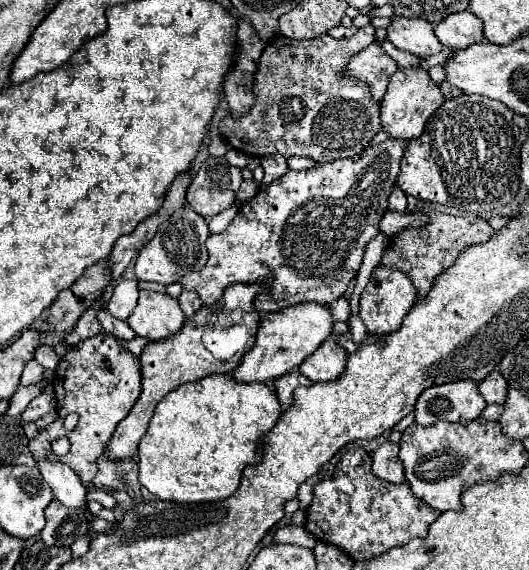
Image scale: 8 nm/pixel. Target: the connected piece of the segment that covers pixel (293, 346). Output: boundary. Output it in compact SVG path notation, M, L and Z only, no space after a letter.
M296 304L270 312L258 328L256 344L244 354L240 366L234 370L232 378L236 382L274 382L284 374L294 372L314 350L332 334L332 316L328 306L318 304Z

